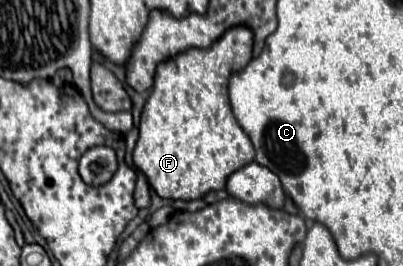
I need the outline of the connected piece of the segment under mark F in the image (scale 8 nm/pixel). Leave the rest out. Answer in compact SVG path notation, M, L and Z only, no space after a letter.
M246 26L230 28L220 40L210 48L198 50L190 48L162 64L158 64L152 94L142 110L140 136L132 152L134 166L148 178L148 184L156 190L160 198L168 200L198 200L208 192L224 190L230 174L254 160L254 146L246 132L236 122L230 100L228 100L228 80L230 74L244 70L252 58L252 32Z

